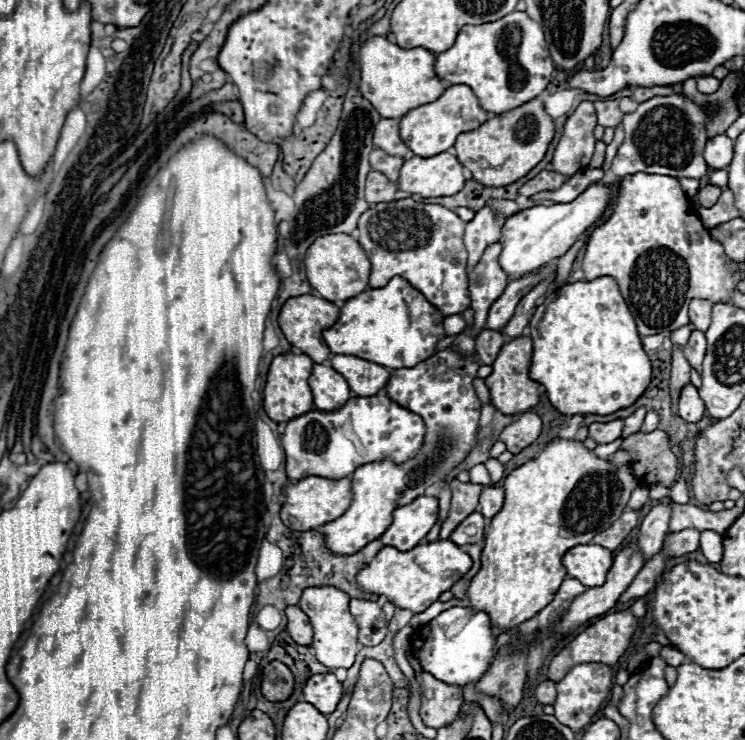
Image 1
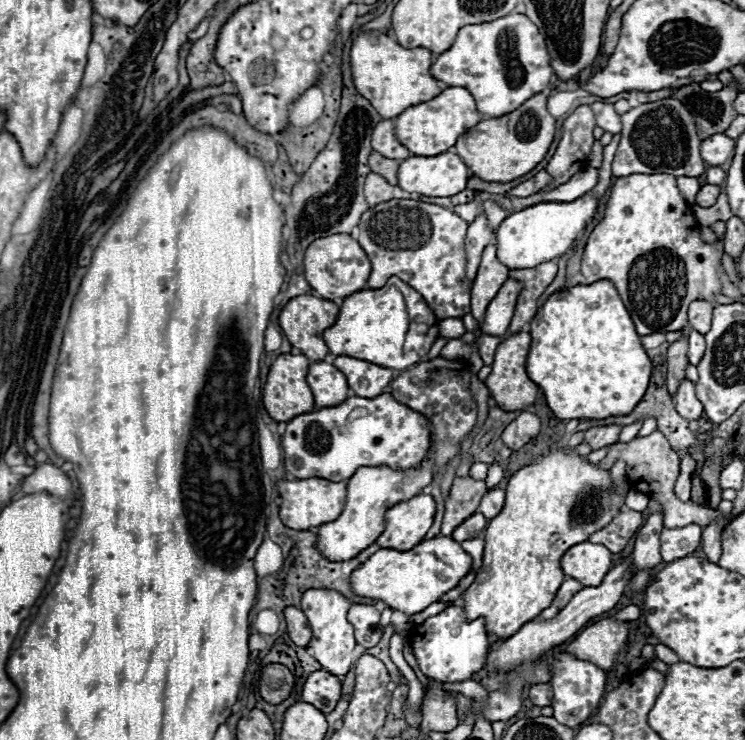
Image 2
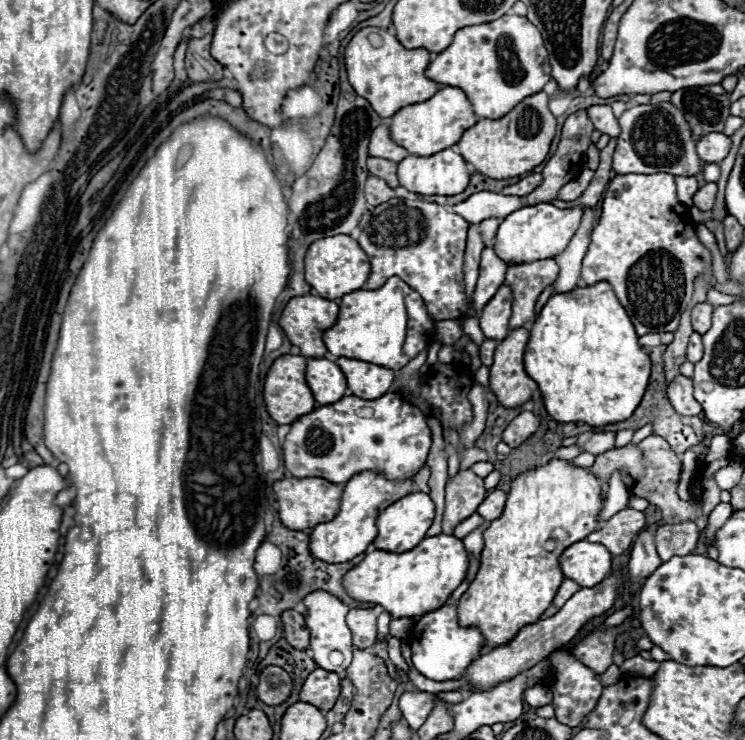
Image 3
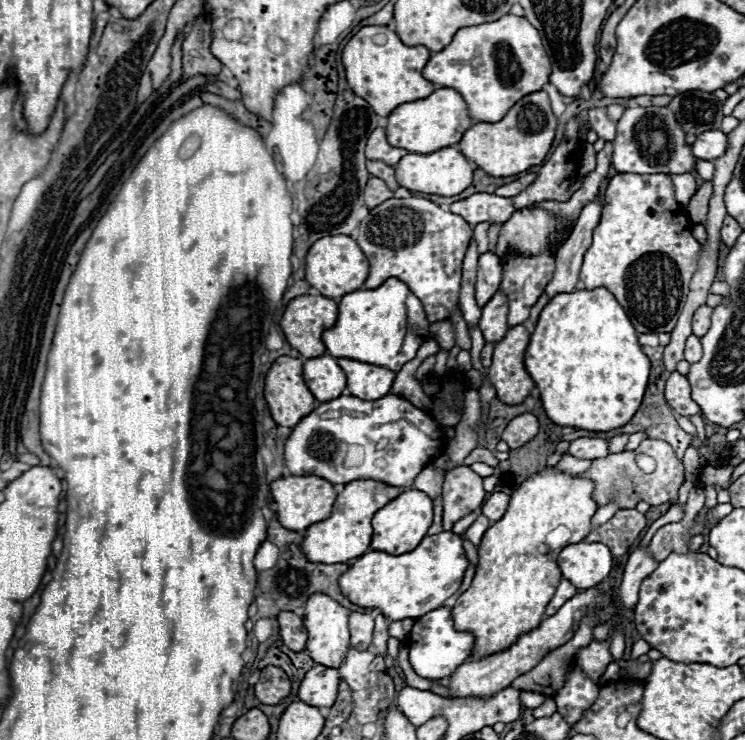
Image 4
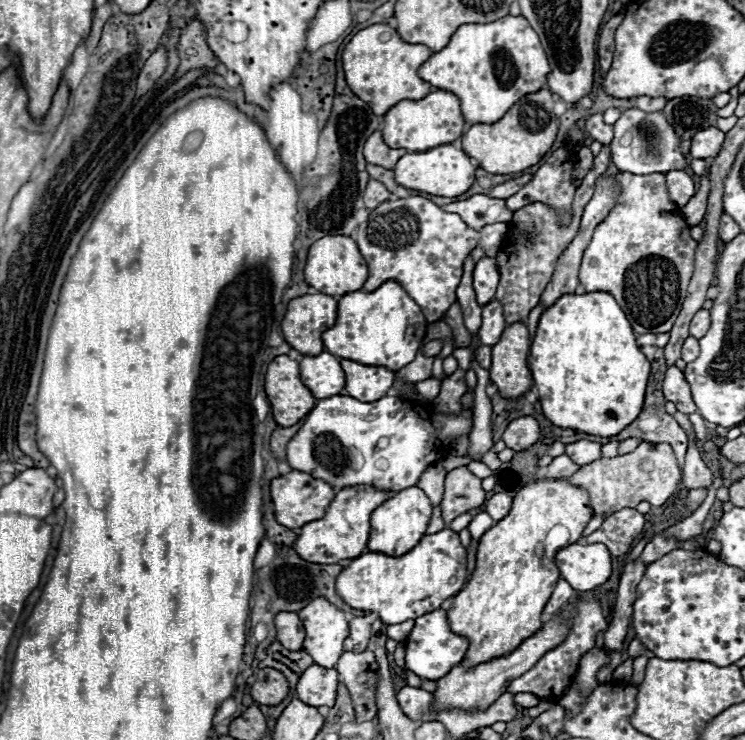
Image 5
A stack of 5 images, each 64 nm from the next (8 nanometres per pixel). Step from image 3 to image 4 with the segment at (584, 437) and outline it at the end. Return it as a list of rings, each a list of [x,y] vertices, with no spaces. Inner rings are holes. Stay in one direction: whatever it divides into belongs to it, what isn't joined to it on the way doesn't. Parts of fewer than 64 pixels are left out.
[[[578,438],[570,442],[568,454],[582,458],[582,460],[594,460],[604,458],[608,454],[608,440],[602,438]]]

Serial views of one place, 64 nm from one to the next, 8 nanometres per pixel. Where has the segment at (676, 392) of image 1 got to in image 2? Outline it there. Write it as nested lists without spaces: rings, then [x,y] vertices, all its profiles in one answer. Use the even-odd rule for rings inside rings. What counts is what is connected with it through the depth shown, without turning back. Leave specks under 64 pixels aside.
[[[682,336],[680,340],[676,340],[676,342],[670,344],[670,348],[668,348],[668,354],[666,354],[666,362],[668,362],[666,386],[668,386],[668,392],[670,392],[670,394],[674,394],[674,390],[678,388],[678,382],[684,378],[684,368],[688,366],[686,350],[688,350],[686,336]]]

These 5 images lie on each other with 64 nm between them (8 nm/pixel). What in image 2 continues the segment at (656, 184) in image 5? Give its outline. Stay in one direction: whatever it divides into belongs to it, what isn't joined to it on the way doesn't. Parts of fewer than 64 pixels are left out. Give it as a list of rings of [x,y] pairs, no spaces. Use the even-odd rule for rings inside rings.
[[[630,174],[616,178],[610,188],[604,218],[592,230],[584,250],[582,274],[586,284],[610,280],[620,290],[640,336],[676,332],[686,326],[690,302],[698,298],[712,302],[714,294],[720,294],[716,268],[722,252],[722,242],[702,242],[700,224],[680,196],[674,176]]]

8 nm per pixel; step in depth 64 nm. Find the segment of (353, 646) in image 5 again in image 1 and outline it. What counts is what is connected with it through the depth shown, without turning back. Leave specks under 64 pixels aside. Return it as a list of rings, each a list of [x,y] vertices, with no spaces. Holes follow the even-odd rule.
[[[350,600],[350,614],[358,624],[358,642],[364,646],[376,646],[386,636],[386,620],[384,612],[378,608],[376,602],[368,600]]]

